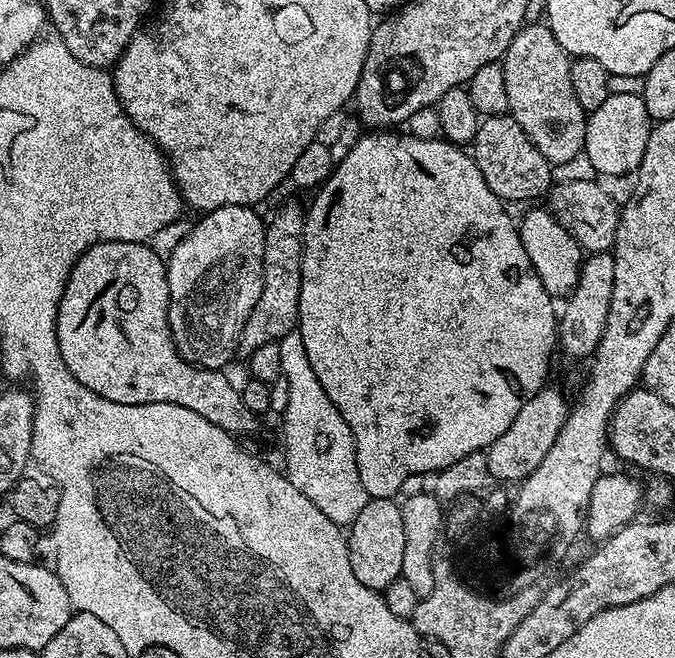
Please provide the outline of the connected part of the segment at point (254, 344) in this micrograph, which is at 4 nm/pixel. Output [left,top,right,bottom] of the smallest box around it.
[236,204,306,358]

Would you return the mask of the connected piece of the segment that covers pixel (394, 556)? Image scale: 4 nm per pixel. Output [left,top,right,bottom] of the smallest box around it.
[347,496,406,593]

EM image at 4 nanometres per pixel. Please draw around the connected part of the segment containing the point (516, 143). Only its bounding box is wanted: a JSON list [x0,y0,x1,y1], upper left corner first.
[470,114,553,202]

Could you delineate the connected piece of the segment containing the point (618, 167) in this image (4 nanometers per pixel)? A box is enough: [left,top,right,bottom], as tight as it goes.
[583,92,652,176]

